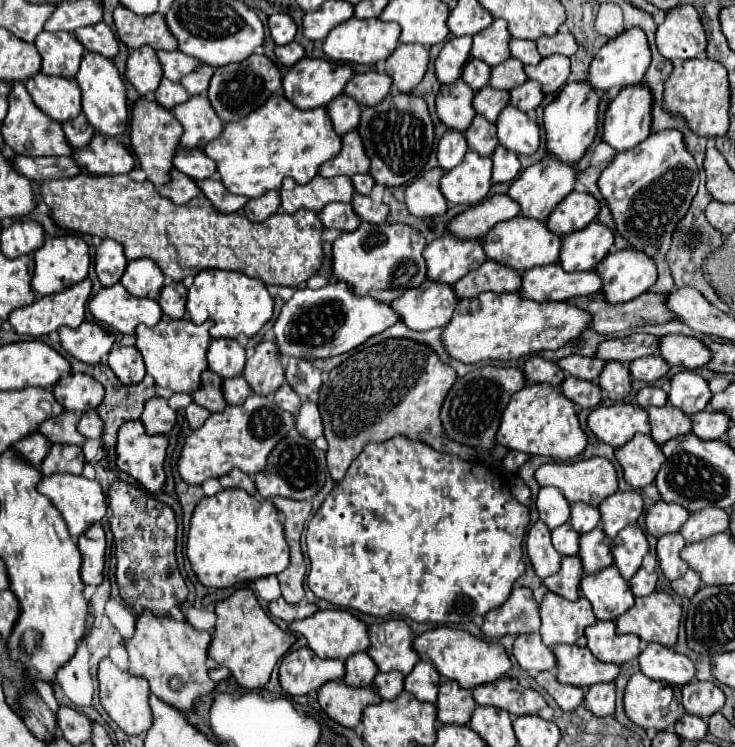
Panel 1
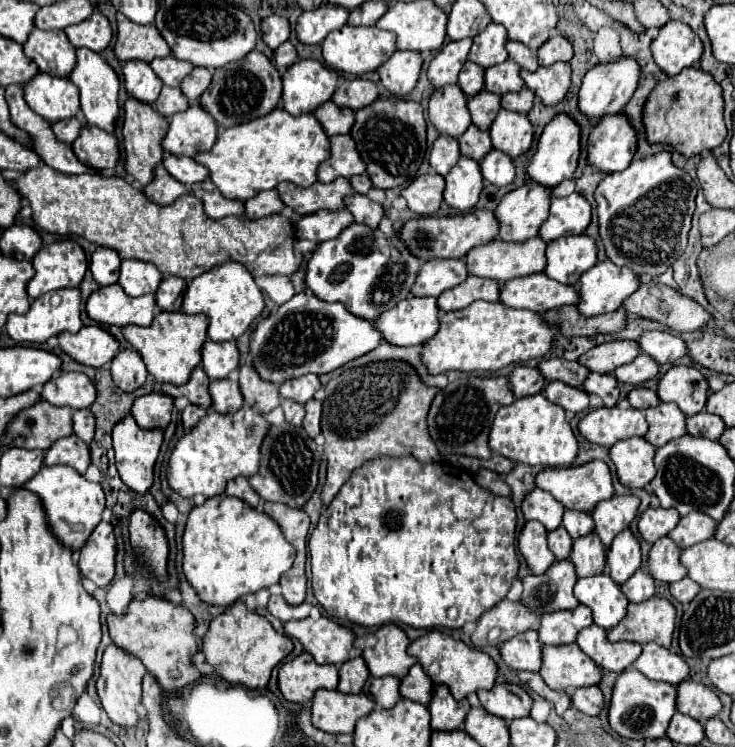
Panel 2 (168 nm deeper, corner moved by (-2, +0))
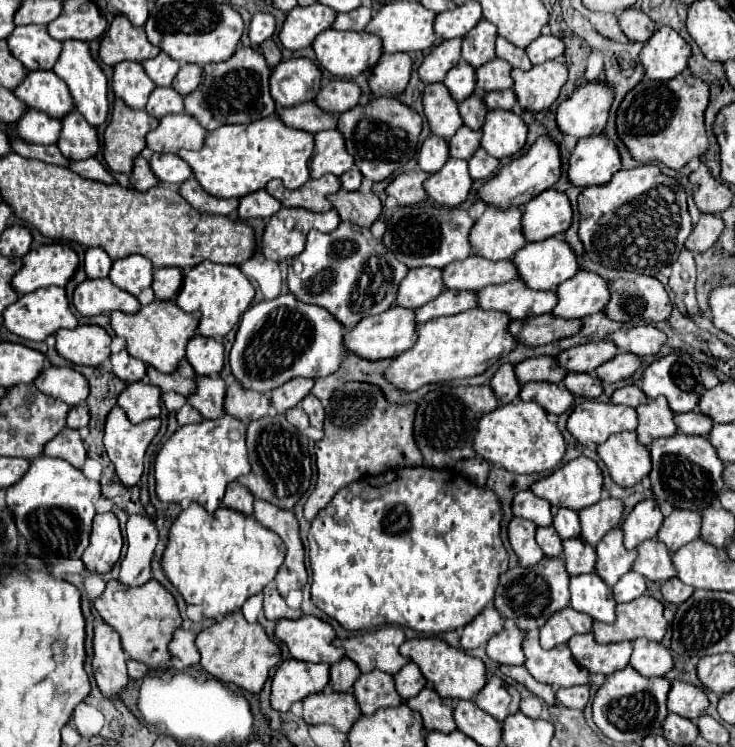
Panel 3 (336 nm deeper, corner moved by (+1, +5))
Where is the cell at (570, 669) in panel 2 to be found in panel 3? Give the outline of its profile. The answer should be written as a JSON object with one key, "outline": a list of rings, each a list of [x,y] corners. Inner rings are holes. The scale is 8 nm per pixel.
{"outline":[[[529,633],[523,639],[523,653],[527,659],[527,671],[541,683],[547,683],[551,687],[573,687],[587,683],[589,673],[585,673],[585,669],[573,661],[567,645],[557,645],[555,649],[545,651],[541,649],[537,635]]]}

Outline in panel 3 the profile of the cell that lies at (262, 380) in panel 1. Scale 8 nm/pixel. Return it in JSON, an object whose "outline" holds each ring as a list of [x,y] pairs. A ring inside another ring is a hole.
{"outline":[[[233,381],[233,385],[227,389],[223,407],[225,407],[227,415],[231,415],[243,423],[249,423],[249,421],[265,417],[271,405],[269,405],[267,395],[245,391],[245,389],[241,389],[241,385],[237,385],[237,381]]]}

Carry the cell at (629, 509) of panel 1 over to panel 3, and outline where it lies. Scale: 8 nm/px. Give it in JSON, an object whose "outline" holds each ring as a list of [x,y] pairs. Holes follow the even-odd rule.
{"outline":[[[601,499],[599,503],[585,507],[579,511],[581,519],[581,537],[589,545],[597,545],[607,531],[617,527],[621,523],[623,515],[623,503],[619,499]]]}

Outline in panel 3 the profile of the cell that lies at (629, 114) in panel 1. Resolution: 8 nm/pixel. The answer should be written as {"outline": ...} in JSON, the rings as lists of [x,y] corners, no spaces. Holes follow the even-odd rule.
{"outline":[[[603,135],[585,137],[569,157],[567,179],[575,187],[605,185],[621,169],[617,147]]]}

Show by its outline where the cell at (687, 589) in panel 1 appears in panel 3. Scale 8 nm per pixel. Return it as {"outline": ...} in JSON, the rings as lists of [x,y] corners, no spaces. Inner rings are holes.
{"outline":[[[673,577],[673,579],[669,579],[669,581],[665,581],[665,583],[661,585],[661,593],[663,593],[663,599],[665,599],[667,603],[681,605],[683,601],[687,601],[687,599],[691,597],[693,589],[691,589],[689,585],[681,583],[677,577]]]}

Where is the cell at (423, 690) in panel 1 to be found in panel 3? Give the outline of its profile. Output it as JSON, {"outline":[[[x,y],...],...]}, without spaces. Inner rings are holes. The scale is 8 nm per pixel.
{"outline":[[[409,661],[397,675],[393,675],[393,679],[395,679],[395,689],[397,689],[397,693],[399,693],[403,699],[415,697],[415,695],[427,685],[427,681],[421,677],[421,671],[419,671],[417,665],[413,665],[411,661]]]}

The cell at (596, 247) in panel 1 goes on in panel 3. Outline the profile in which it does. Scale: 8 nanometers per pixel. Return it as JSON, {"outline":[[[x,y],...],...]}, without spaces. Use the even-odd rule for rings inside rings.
{"outline":[[[561,237],[527,243],[511,261],[517,269],[519,281],[535,291],[553,291],[555,285],[567,281],[579,271],[573,249]]]}

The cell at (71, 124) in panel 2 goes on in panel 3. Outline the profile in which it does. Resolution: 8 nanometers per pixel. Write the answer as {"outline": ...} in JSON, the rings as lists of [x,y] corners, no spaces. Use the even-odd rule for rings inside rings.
{"outline":[[[27,109],[23,117],[7,131],[7,137],[11,139],[19,135],[21,141],[31,145],[53,145],[57,141],[57,133],[61,133],[61,121],[37,109]]]}

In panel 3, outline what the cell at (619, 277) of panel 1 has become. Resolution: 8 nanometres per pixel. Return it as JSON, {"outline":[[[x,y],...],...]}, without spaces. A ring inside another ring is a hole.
{"outline":[[[579,271],[565,283],[557,285],[557,305],[553,307],[553,317],[563,319],[583,319],[605,307],[609,301],[609,289],[605,279],[595,273]]]}

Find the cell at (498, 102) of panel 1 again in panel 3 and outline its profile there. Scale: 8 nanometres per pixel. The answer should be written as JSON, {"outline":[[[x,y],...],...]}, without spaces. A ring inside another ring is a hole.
{"outline":[[[471,95],[459,103],[459,115],[463,119],[463,125],[467,125],[473,131],[481,129],[483,121],[485,121],[485,113],[487,113],[485,103],[479,95]]]}

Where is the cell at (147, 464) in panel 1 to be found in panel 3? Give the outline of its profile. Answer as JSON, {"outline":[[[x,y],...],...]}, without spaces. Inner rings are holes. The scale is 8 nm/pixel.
{"outline":[[[113,407],[107,415],[107,423],[105,423],[105,437],[103,437],[103,443],[105,443],[105,451],[111,459],[111,463],[115,465],[115,471],[121,479],[123,485],[127,487],[133,487],[139,483],[141,475],[143,475],[143,457],[145,457],[145,451],[151,443],[151,439],[157,435],[159,431],[159,419],[147,419],[147,421],[141,421],[137,425],[133,425],[125,411],[121,407]]]}

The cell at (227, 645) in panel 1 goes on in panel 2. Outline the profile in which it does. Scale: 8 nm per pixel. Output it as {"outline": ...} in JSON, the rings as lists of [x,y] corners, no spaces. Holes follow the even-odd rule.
{"outline":[[[242,600],[234,602],[228,612],[218,614],[210,622],[210,628],[208,628],[208,632],[204,636],[204,644],[202,644],[206,662],[212,664],[224,680],[228,680],[232,684],[240,682],[242,686],[252,688],[252,690],[266,688],[272,668],[278,662],[282,662],[292,652],[292,648],[294,648],[294,644],[288,636],[278,634],[264,616],[250,612]]]}

